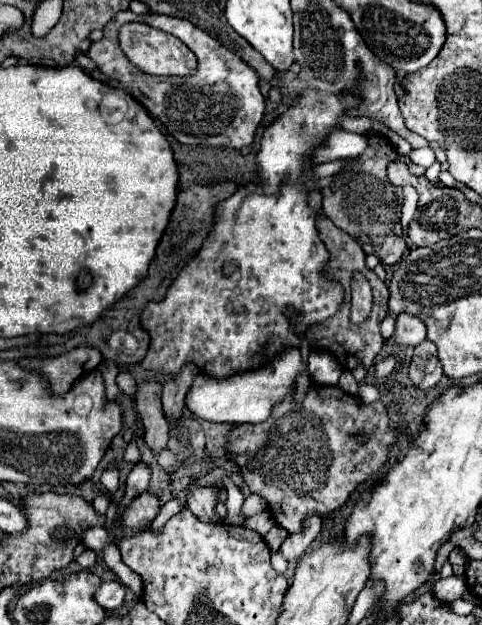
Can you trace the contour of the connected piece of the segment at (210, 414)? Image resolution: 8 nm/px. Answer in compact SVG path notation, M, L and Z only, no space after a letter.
M289 349L273 361L273 365L261 367L253 373L243 373L237 377L229 377L229 381L213 381L205 375L197 375L193 379L193 387L187 395L187 407L205 421L215 423L263 423L275 405L279 405L289 393L293 393L297 377L307 369L307 363L301 357L299 349Z

